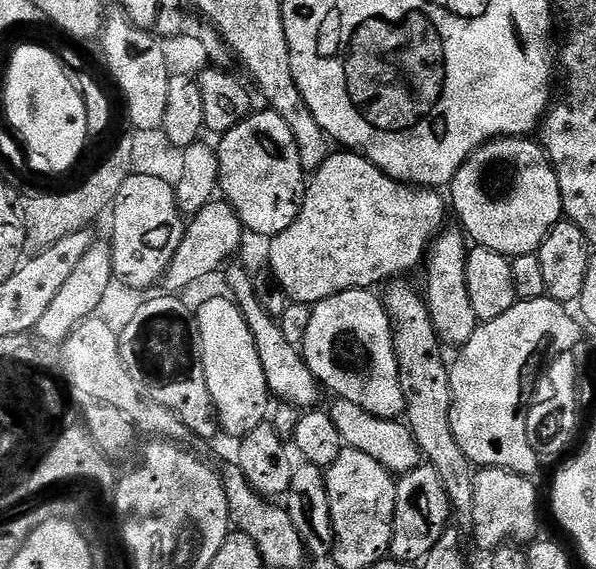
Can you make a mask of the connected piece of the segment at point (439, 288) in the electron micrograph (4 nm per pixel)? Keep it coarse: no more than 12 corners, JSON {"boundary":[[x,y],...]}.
{"boundary":[[460,227],[429,245],[424,297],[442,345],[466,344],[478,318],[467,295]]}

